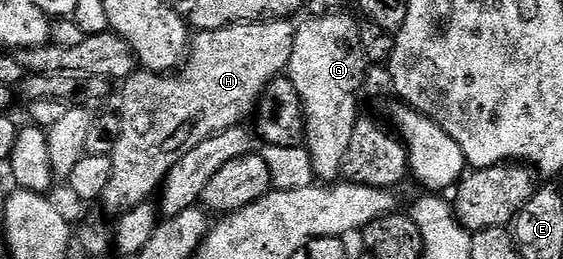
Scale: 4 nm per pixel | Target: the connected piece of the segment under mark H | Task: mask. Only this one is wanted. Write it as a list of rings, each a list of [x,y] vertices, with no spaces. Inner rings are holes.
[[[285,19],[205,29],[191,38],[187,62],[175,75],[137,71],[123,82],[124,122],[120,125],[116,146],[110,150],[112,174],[100,196],[106,212],[119,215],[144,201],[152,201],[182,155],[194,151],[194,147],[206,143],[206,139],[237,128],[243,117],[253,116],[269,83],[287,70],[290,57],[294,55],[297,26],[292,24],[291,20]]]

